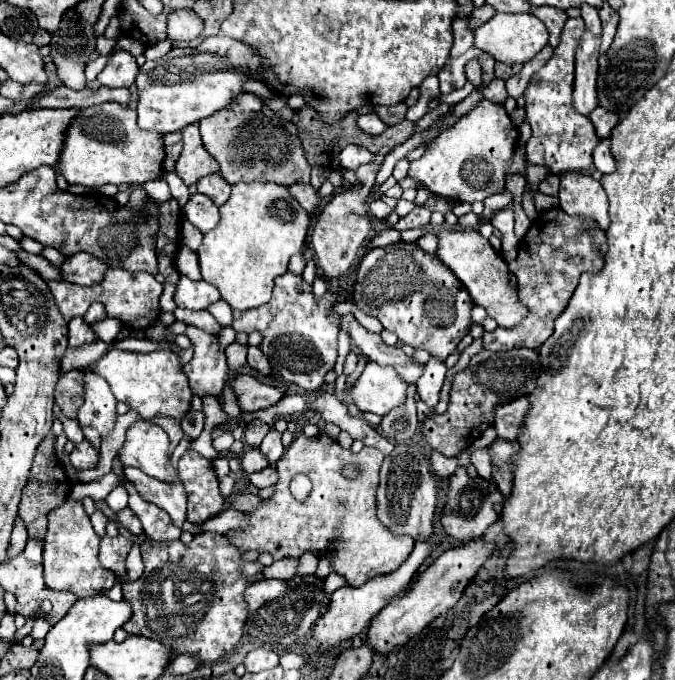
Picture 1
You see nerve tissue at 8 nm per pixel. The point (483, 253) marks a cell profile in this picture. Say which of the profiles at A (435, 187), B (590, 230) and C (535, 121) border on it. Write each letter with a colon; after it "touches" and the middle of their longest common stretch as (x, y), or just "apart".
A: apart
B: touches (523, 307)
C: apart

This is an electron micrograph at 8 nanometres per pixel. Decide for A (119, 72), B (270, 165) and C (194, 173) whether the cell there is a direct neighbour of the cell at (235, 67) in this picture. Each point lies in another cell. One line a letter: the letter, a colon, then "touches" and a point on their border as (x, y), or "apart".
A: touches (136, 75)
B: touches (223, 108)
C: touches (188, 125)

